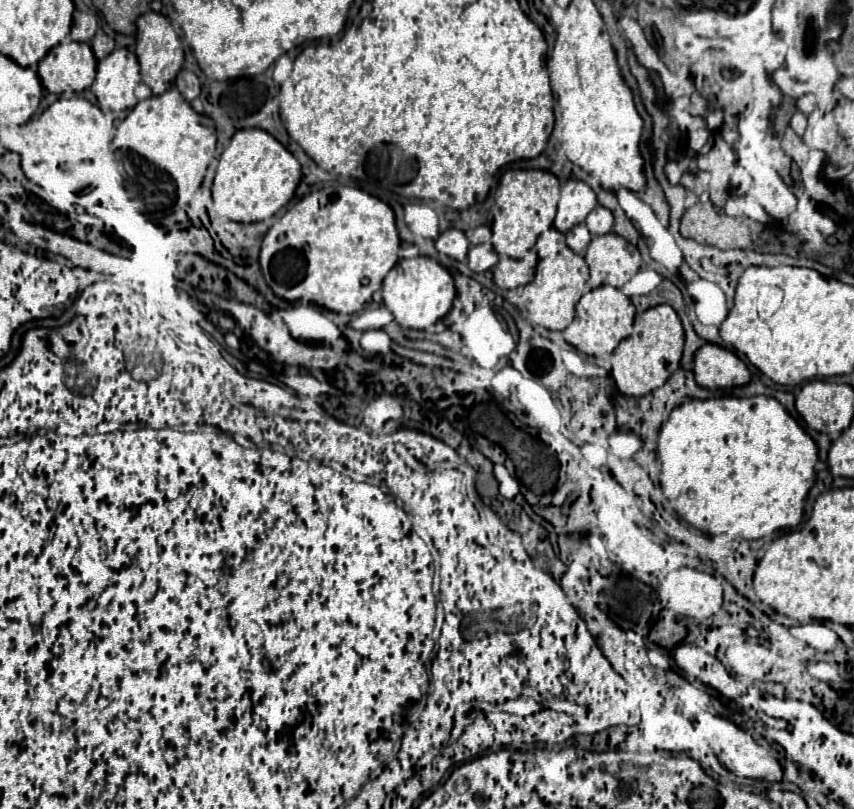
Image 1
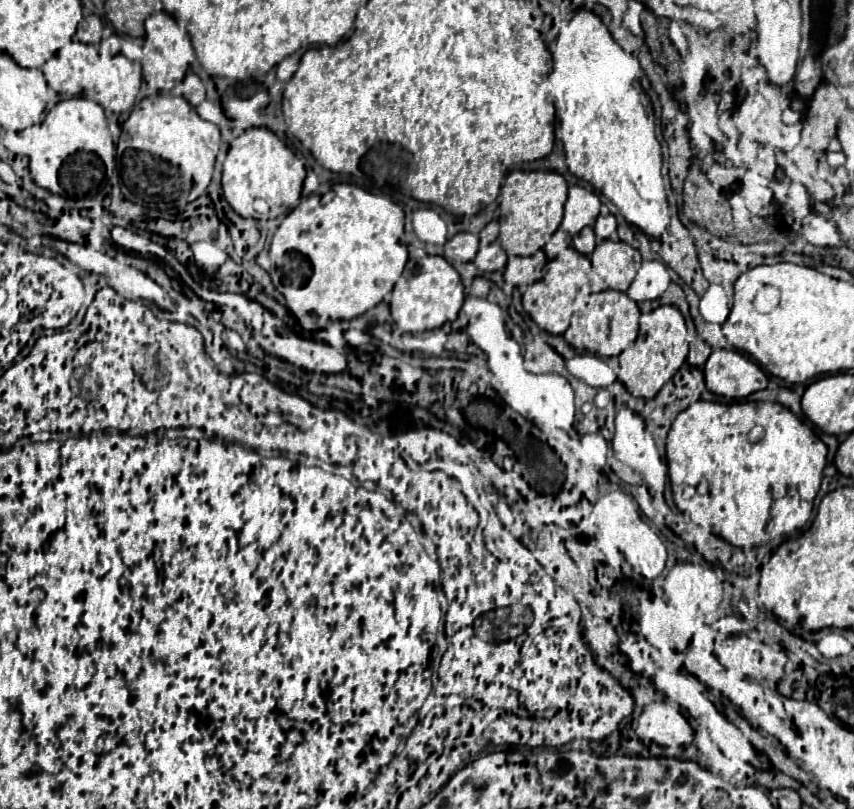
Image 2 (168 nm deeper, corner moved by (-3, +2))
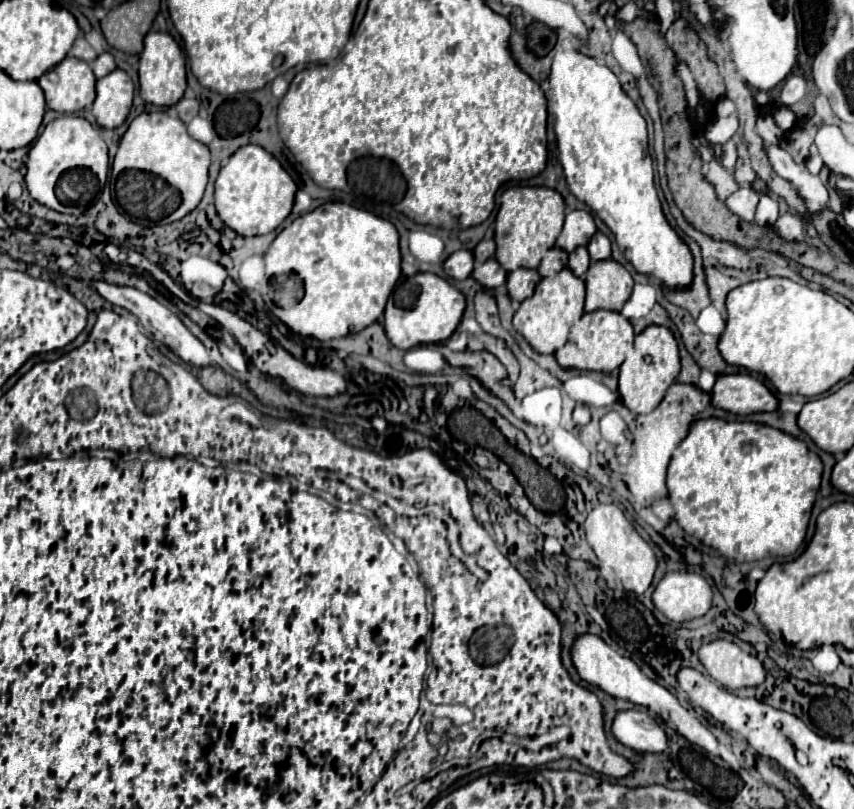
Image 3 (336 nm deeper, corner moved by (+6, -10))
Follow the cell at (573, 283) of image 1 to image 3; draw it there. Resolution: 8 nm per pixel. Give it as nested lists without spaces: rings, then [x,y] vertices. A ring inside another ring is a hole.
[[[563,268],[563,272],[543,278],[537,284],[535,294],[521,302],[519,310],[513,316],[513,326],[521,336],[525,336],[533,350],[543,354],[555,354],[555,350],[567,340],[573,322],[583,316],[583,302],[585,302],[583,278],[575,276],[569,268]]]

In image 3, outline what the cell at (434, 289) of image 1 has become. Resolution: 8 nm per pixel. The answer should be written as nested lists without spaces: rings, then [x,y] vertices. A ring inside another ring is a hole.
[[[417,272],[415,276],[403,280],[403,286],[389,298],[385,306],[383,328],[387,338],[401,350],[409,350],[419,344],[435,344],[447,340],[465,310],[465,296],[449,284],[445,278],[431,272]]]

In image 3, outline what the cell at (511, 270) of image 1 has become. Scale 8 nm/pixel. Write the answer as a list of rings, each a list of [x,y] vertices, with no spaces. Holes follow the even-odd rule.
[[[517,268],[509,272],[505,286],[511,300],[523,302],[525,298],[529,298],[537,286],[537,280],[541,280],[541,276],[537,274],[537,270],[531,270],[531,268]]]

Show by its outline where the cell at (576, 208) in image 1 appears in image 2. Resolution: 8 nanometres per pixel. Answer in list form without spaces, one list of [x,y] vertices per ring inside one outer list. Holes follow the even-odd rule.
[[[572,186],[570,198],[566,202],[562,230],[568,234],[578,234],[586,226],[594,226],[598,216],[600,216],[600,196],[592,190]]]

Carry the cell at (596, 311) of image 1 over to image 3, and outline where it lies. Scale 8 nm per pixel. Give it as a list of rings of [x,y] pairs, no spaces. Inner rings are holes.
[[[595,310],[585,312],[571,328],[567,342],[555,352],[557,362],[563,368],[575,370],[597,370],[597,372],[613,372],[621,366],[627,352],[633,348],[633,326],[619,312],[611,310]]]

